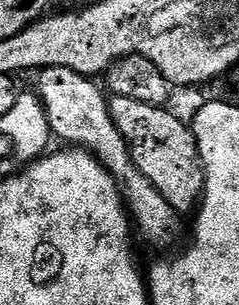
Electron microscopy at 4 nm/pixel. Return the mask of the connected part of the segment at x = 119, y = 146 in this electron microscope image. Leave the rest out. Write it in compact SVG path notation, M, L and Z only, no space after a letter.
M43 67L37 72L38 87L36 93L41 96L42 103L50 118L50 129L55 136L67 139L67 144L79 145L87 149L114 175L124 188L124 202L132 216L133 222L142 230L142 235L150 243L174 243L182 235L183 216L156 189L140 171L130 155L130 145L122 131L114 124L110 112L108 95L101 87L98 88L93 78L81 75L68 67Z

